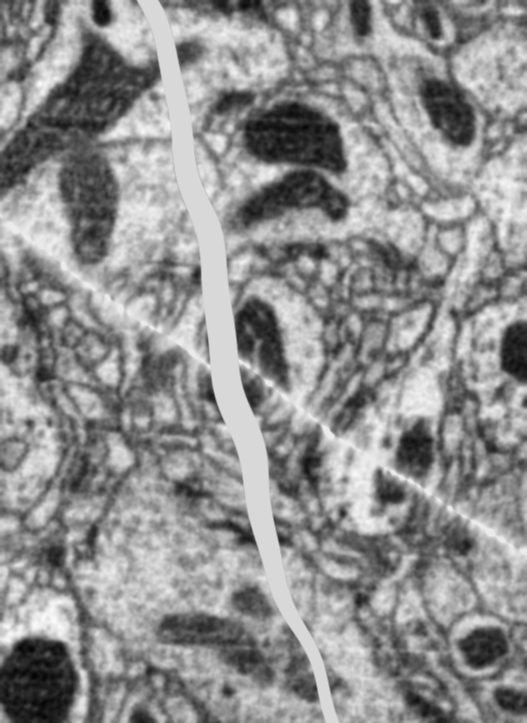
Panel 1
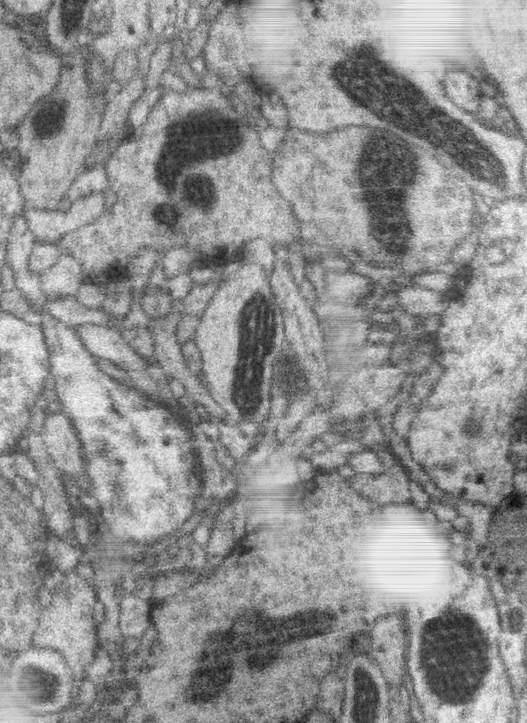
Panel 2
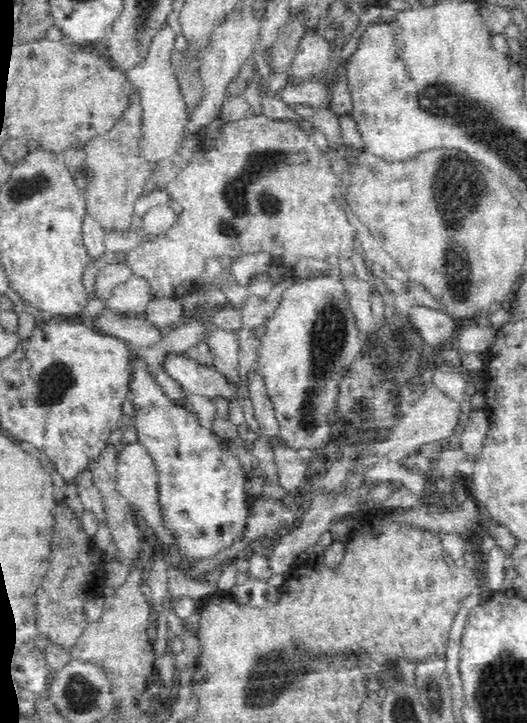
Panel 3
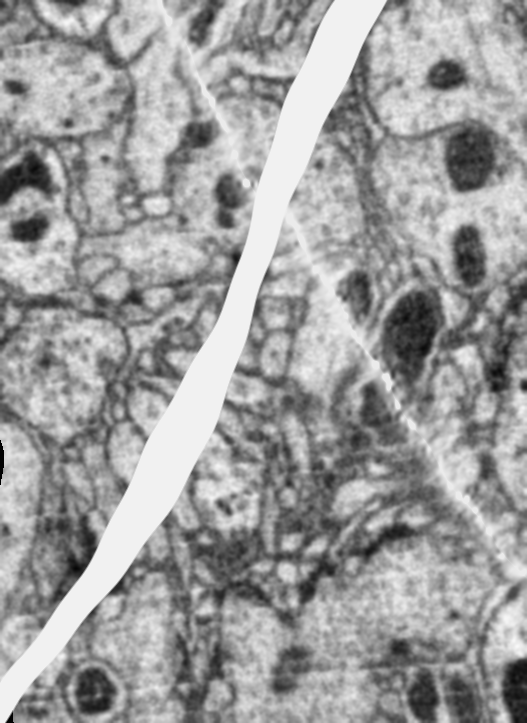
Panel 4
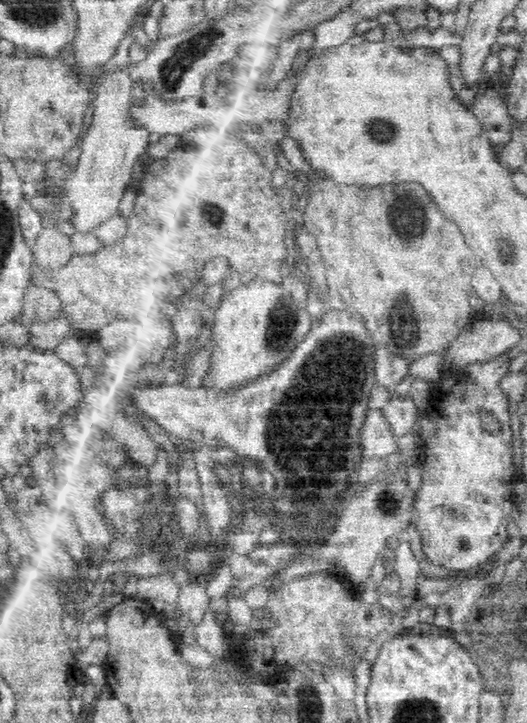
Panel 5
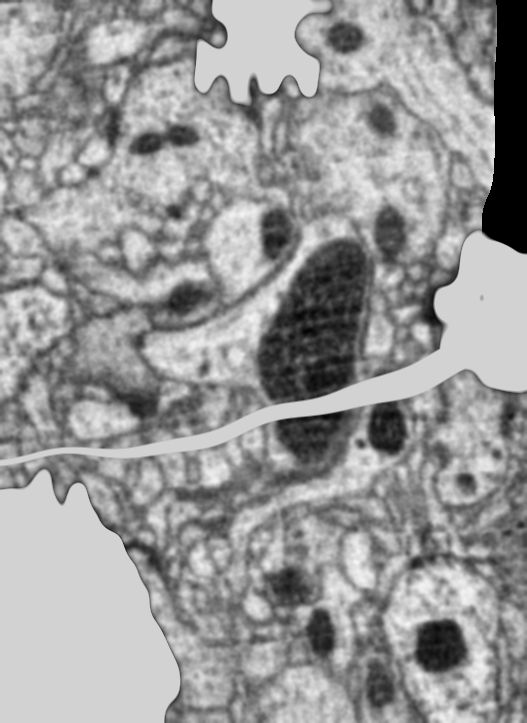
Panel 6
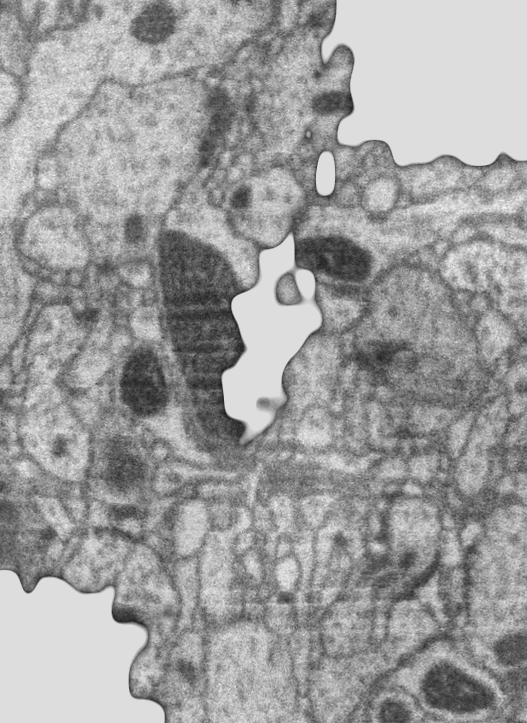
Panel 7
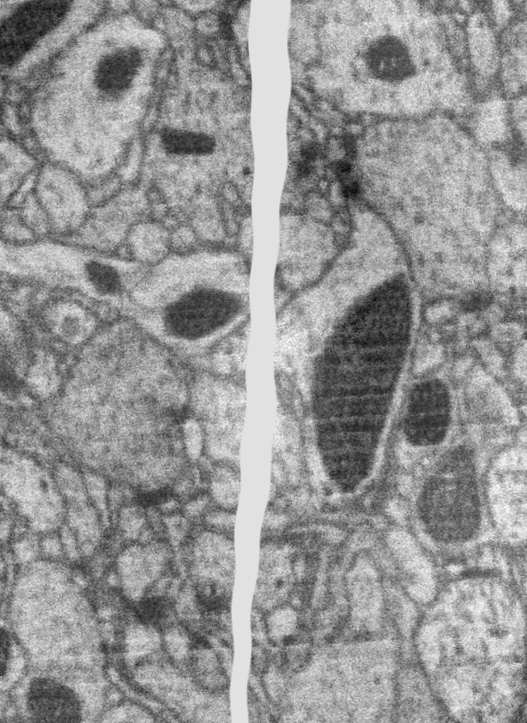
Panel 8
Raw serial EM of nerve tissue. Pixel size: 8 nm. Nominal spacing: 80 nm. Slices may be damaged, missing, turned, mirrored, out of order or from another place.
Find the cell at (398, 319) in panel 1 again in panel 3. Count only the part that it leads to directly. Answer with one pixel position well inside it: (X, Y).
(195, 379)

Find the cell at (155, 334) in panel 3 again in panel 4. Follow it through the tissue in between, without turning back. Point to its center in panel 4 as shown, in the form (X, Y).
(84, 301)

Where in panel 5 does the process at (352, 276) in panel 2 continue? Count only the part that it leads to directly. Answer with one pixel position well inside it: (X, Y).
(391, 370)

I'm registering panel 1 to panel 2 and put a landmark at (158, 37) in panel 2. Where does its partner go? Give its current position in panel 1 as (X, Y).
(337, 39)

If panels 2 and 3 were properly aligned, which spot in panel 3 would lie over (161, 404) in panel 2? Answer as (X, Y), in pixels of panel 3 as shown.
(222, 430)

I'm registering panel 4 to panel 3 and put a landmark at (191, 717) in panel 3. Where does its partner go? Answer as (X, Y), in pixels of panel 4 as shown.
(219, 710)

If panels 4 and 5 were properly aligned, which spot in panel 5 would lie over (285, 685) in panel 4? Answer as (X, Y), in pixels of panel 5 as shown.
(180, 710)

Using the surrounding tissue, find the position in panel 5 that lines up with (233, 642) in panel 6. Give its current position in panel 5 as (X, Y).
(216, 694)

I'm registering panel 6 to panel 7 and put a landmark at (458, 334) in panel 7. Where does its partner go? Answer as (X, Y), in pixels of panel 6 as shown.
(61, 382)

